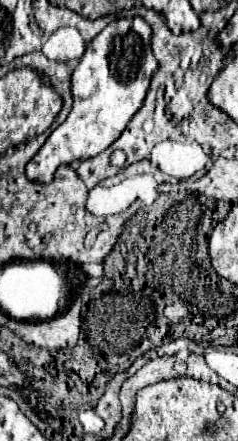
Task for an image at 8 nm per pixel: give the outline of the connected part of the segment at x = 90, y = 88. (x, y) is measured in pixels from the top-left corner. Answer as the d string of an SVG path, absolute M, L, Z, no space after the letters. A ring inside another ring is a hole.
M134 17L112 21L88 43L80 65L72 73L74 107L68 119L52 131L36 157L26 165L28 179L50 183L60 165L96 157L122 135L130 119L142 107L150 89L150 79L158 71L150 41L152 27L142 17Z

